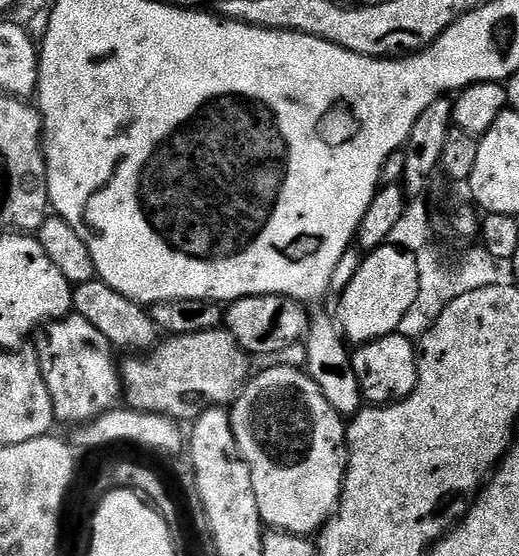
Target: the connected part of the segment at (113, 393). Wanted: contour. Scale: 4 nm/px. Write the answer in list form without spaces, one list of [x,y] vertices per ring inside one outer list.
[[[71,312],[66,318],[48,323],[44,334],[45,347],[40,347],[39,350],[41,371],[51,392],[53,417],[58,423],[90,422],[114,409],[122,401],[119,366],[116,361],[113,363],[114,351],[99,328],[94,328],[89,321],[83,320],[81,314]]]

